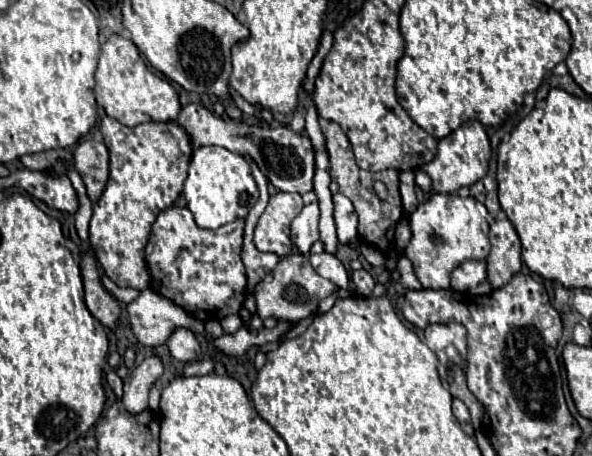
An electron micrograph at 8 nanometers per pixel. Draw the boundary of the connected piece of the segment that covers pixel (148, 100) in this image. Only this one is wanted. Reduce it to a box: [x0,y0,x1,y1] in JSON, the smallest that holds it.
[95,34,181,126]

